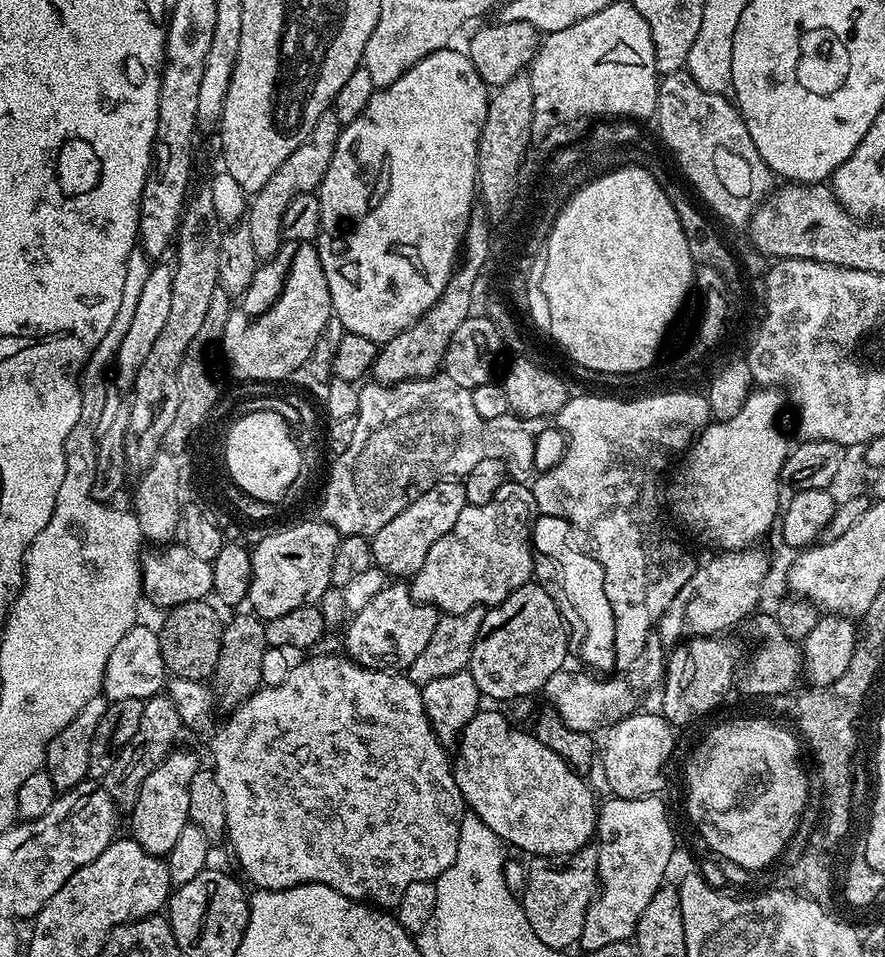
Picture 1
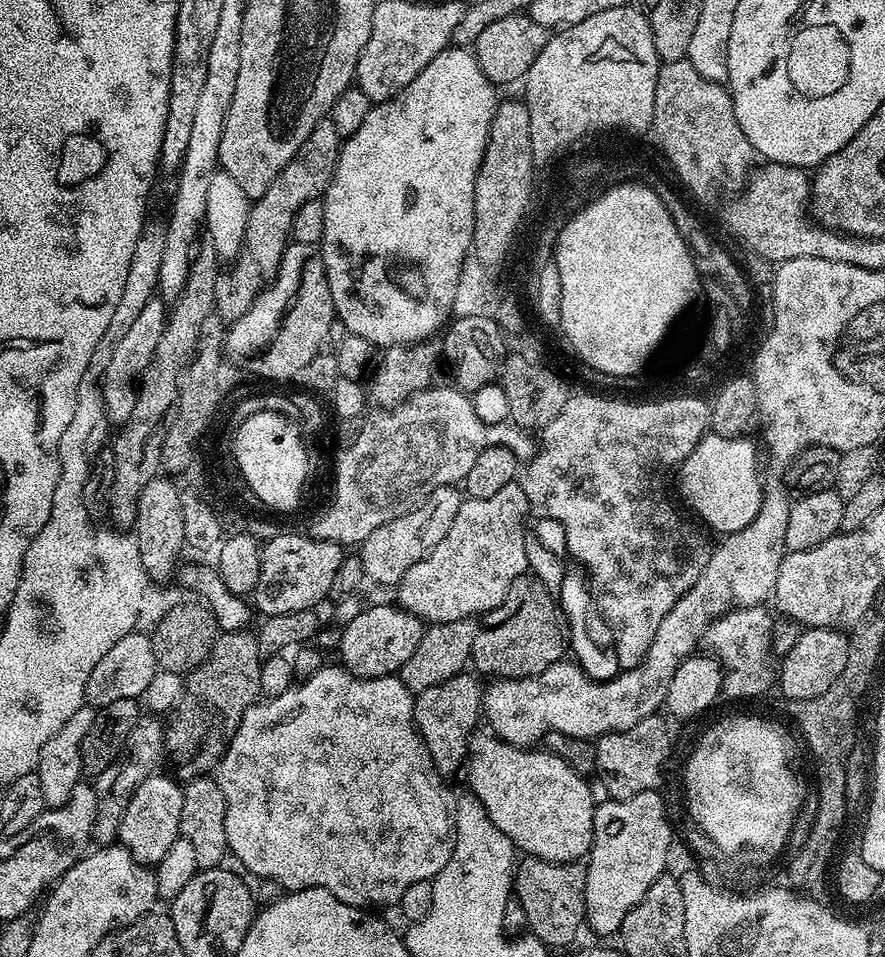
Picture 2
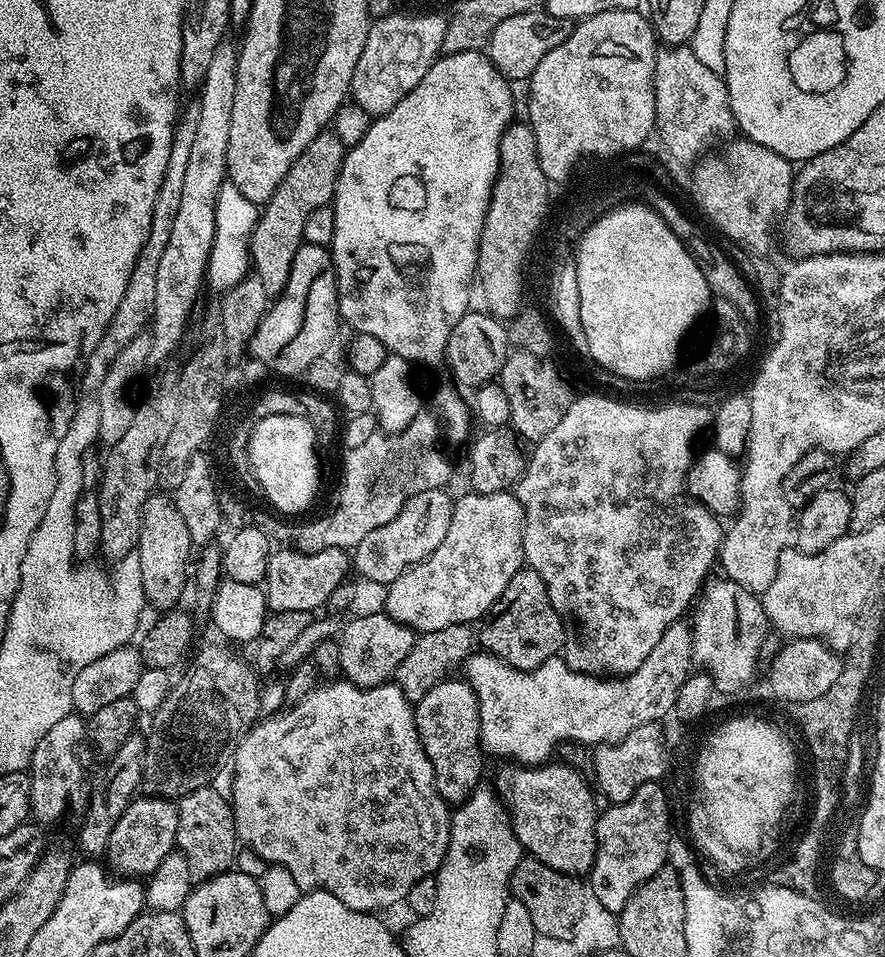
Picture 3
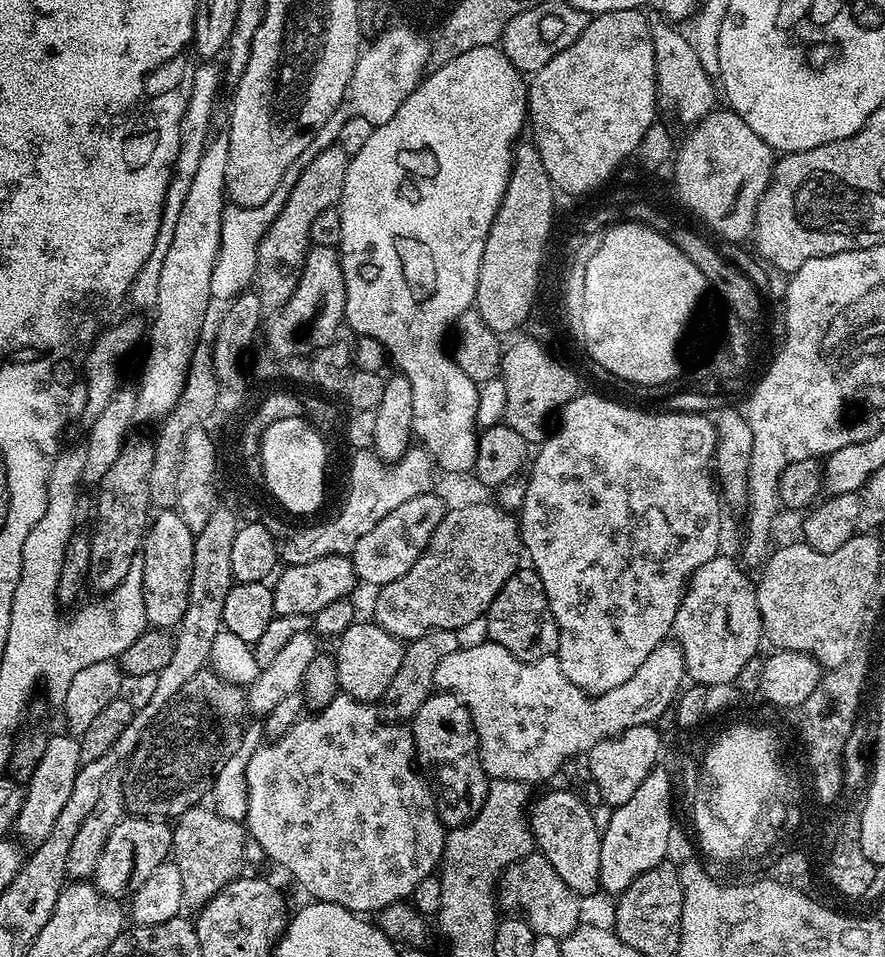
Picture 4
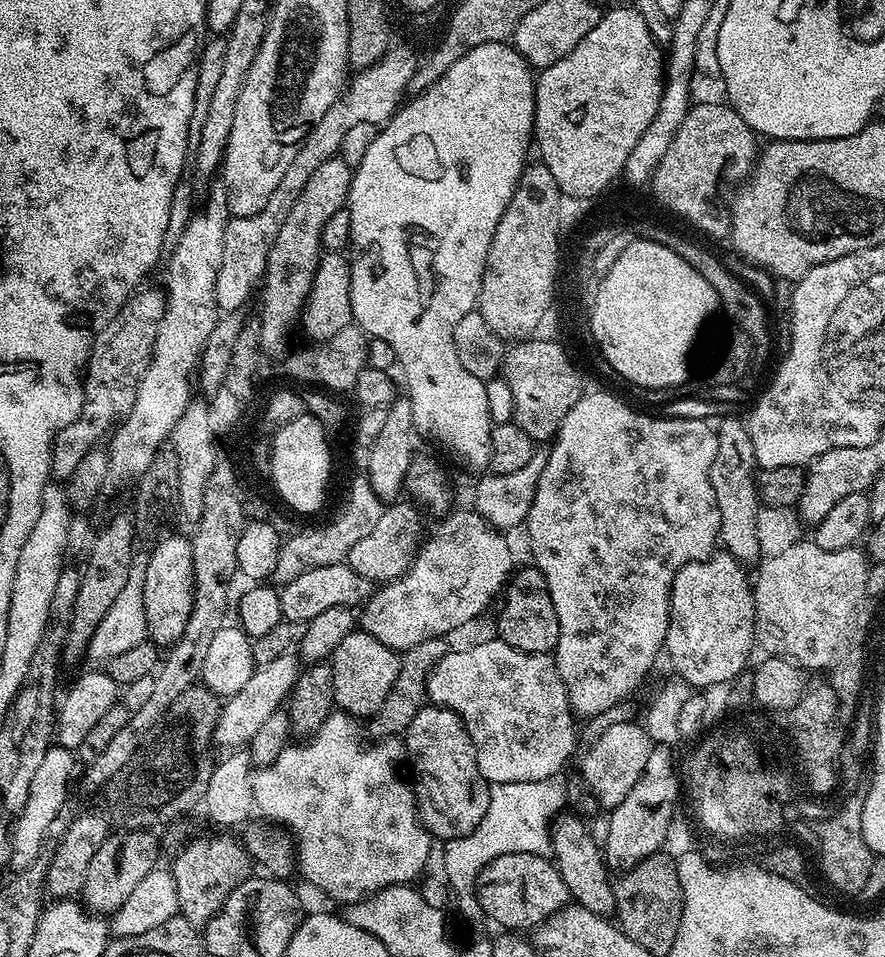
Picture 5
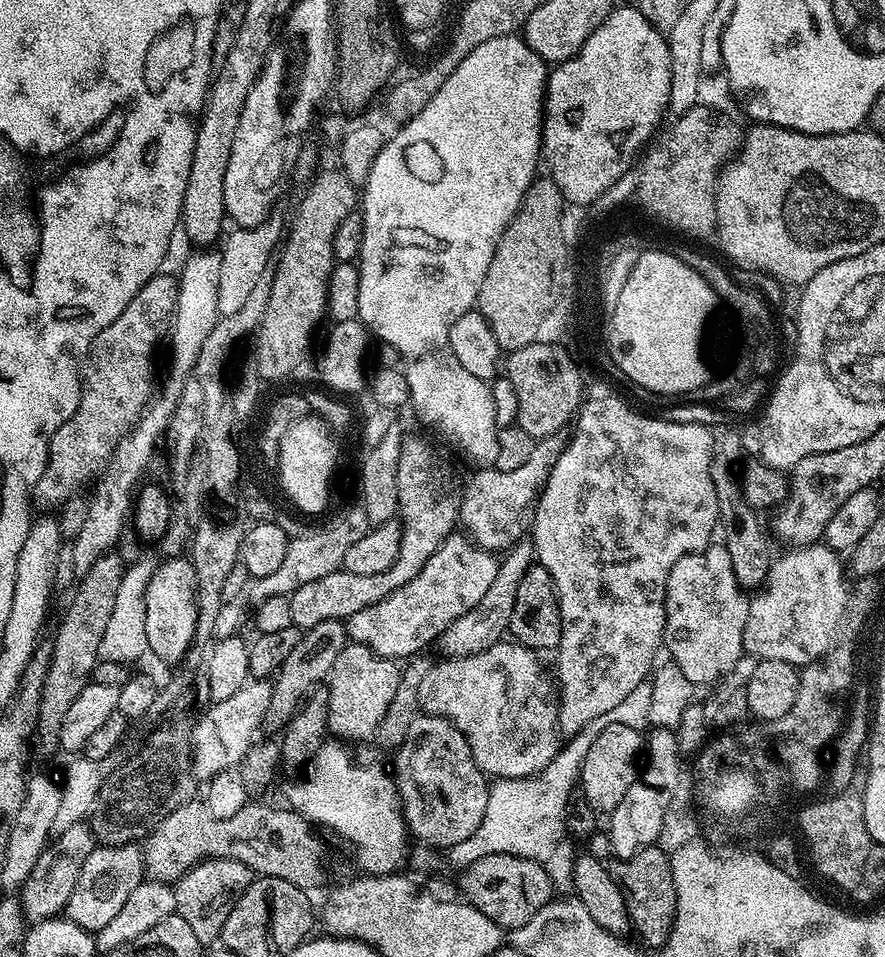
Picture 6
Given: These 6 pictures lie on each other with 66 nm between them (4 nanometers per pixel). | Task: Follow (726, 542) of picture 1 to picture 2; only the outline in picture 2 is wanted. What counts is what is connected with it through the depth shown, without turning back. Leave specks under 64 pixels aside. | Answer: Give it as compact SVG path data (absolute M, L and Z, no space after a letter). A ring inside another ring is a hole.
M705 434L678 469L681 498L719 534L750 526L764 501L762 452L754 441L744 439Z

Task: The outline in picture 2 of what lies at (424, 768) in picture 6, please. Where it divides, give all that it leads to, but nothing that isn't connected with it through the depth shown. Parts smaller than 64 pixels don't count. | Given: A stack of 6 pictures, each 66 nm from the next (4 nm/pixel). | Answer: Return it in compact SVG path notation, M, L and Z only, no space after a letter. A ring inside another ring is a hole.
M461 674L422 690L415 697L414 718L416 730L430 750L430 758L435 762L441 777L449 778L465 767L470 755L470 741L482 720L484 706L484 688L475 675Z

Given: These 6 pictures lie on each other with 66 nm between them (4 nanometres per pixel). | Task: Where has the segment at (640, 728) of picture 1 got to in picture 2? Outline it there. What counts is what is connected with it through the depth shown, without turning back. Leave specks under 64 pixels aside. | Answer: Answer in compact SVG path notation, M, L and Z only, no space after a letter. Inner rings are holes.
M660 714L642 718L642 722L630 726L630 730L608 732L595 741L595 775L607 787L611 799L634 798L634 794L655 792L661 787L659 784L664 780L664 767L672 752L672 736L663 719L665 717Z

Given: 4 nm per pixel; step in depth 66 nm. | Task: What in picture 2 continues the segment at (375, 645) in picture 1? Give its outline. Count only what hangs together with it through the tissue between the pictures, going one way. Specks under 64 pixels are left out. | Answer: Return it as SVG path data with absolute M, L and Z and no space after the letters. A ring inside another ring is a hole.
M392 604L365 607L354 622L342 628L341 644L338 649L339 663L350 674L369 680L399 673L406 658L410 658L410 654L418 650L418 642L422 642L424 637L426 627L424 621L410 614L405 608Z

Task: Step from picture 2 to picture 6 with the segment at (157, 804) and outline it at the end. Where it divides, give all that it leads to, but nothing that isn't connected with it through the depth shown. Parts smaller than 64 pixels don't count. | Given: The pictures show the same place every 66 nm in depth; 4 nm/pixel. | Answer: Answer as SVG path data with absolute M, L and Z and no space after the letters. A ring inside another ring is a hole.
M135 843L122 846L97 846L92 849L90 858L82 862L82 874L78 874L78 882L74 882L74 894L70 894L70 902L66 909L67 919L82 926L90 933L98 933L122 905L130 898L134 886L146 879L143 851Z

